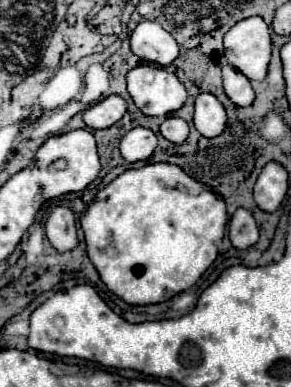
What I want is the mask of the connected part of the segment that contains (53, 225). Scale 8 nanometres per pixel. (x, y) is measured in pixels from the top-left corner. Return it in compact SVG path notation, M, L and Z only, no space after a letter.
M57 206L45 222L45 234L57 252L73 250L77 246L77 228L71 208Z

